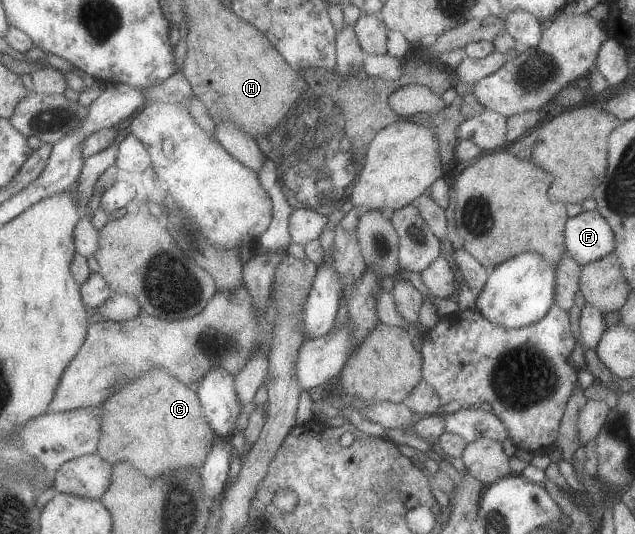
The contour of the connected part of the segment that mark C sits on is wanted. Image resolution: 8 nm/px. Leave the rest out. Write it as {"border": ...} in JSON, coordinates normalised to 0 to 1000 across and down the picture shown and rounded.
{"border":[[[241,687],[228,702],[200,713],[157,758],[161,798],[154,854],[176,873],[189,863],[213,869],[231,893],[250,893],[274,878],[298,876],[317,884],[329,846],[345,824],[323,777],[312,734],[280,712],[261,687]]]}

